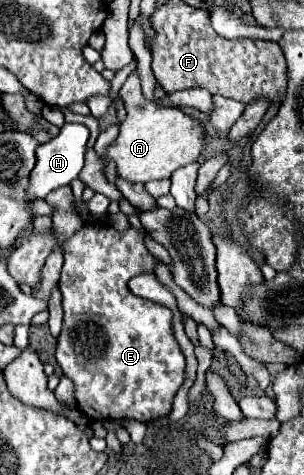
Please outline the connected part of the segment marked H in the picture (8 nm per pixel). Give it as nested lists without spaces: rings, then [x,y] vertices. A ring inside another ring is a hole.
[[[64,124],[60,134],[52,138],[50,142],[36,148],[36,168],[32,170],[32,186],[28,188],[28,194],[34,198],[46,198],[52,190],[70,184],[74,178],[78,178],[80,170],[84,168],[84,154],[86,154],[86,142],[90,138],[90,130],[84,124]]]

